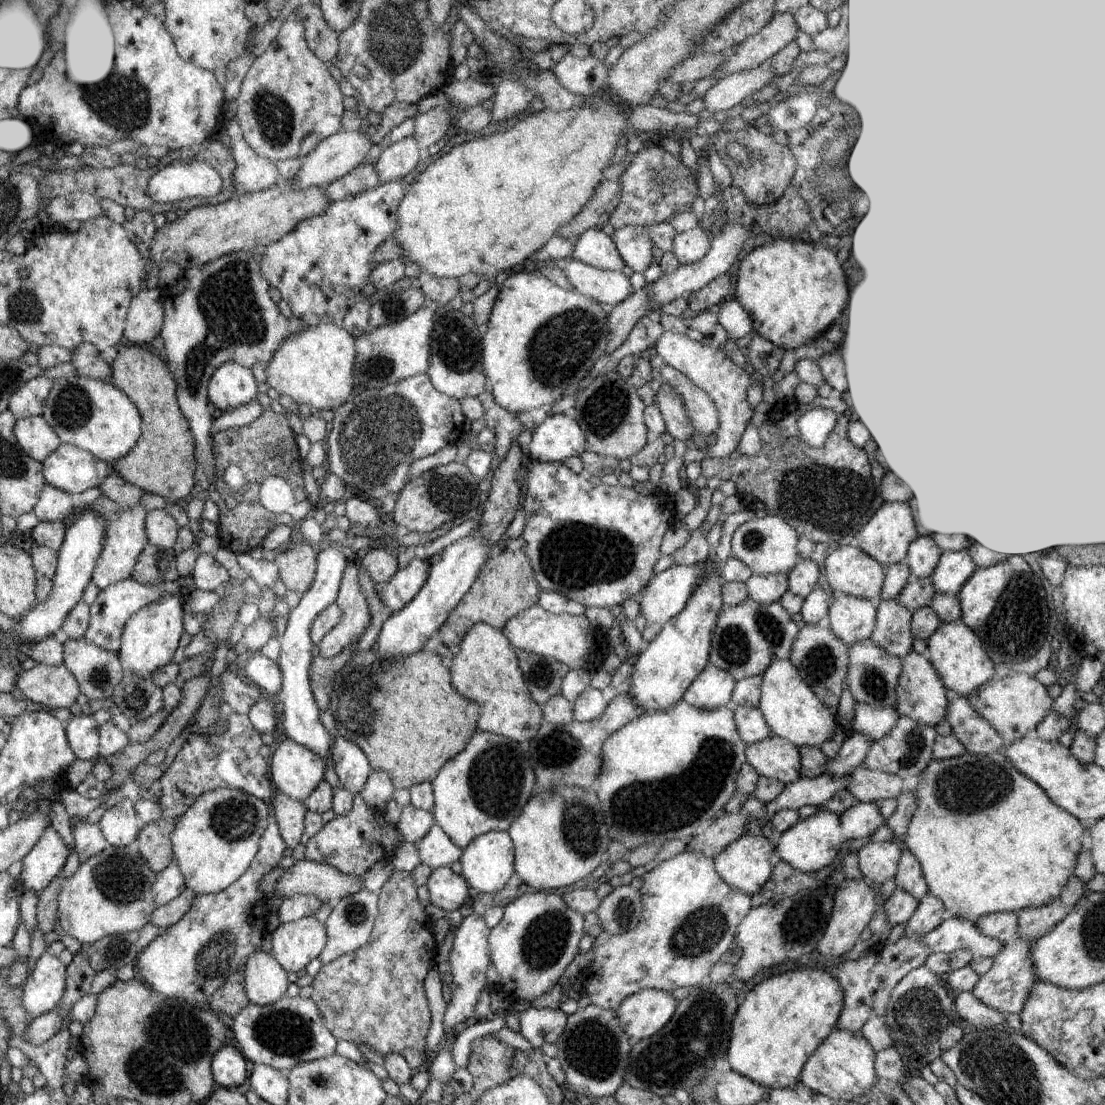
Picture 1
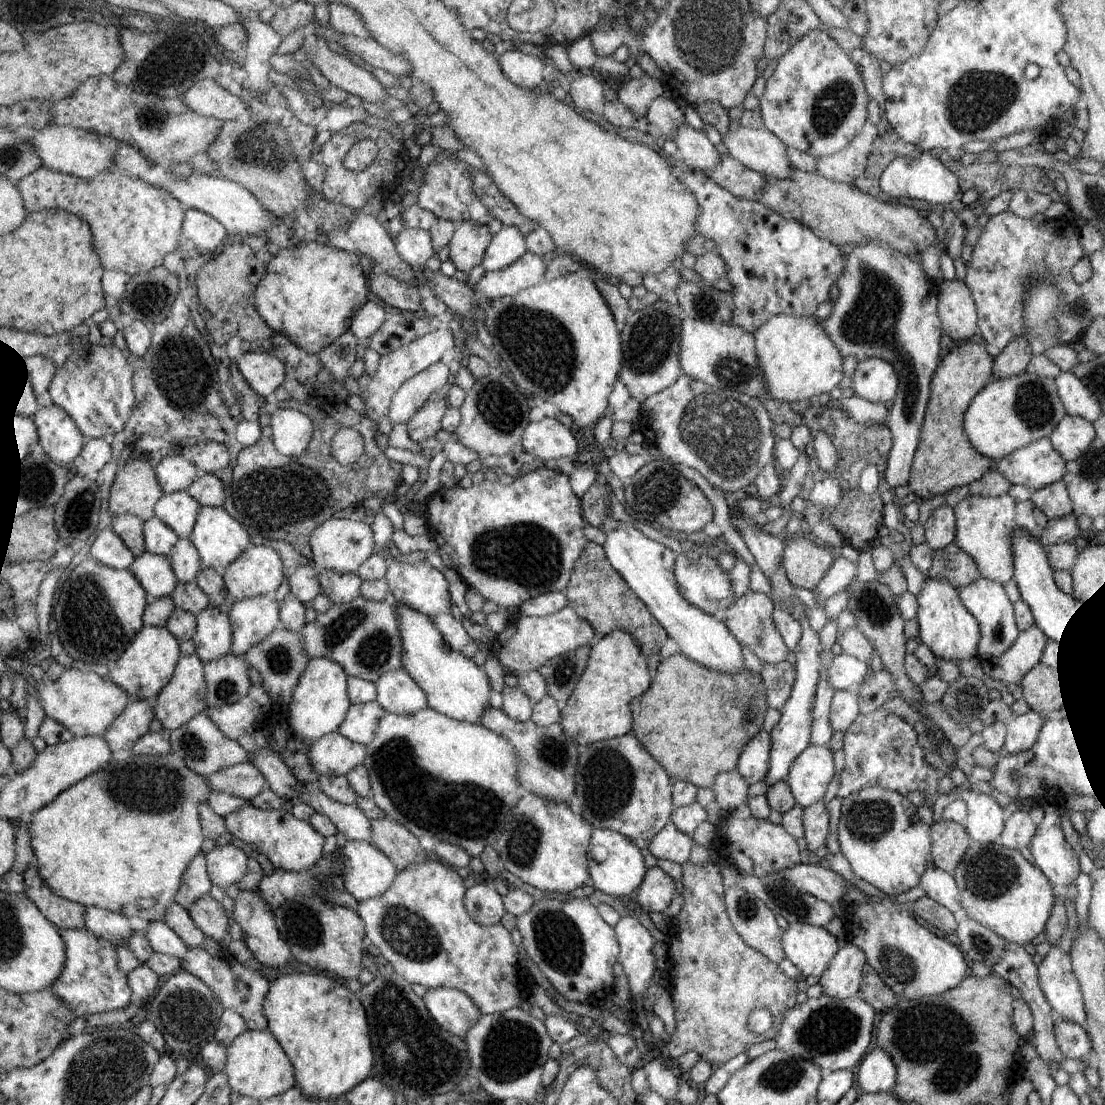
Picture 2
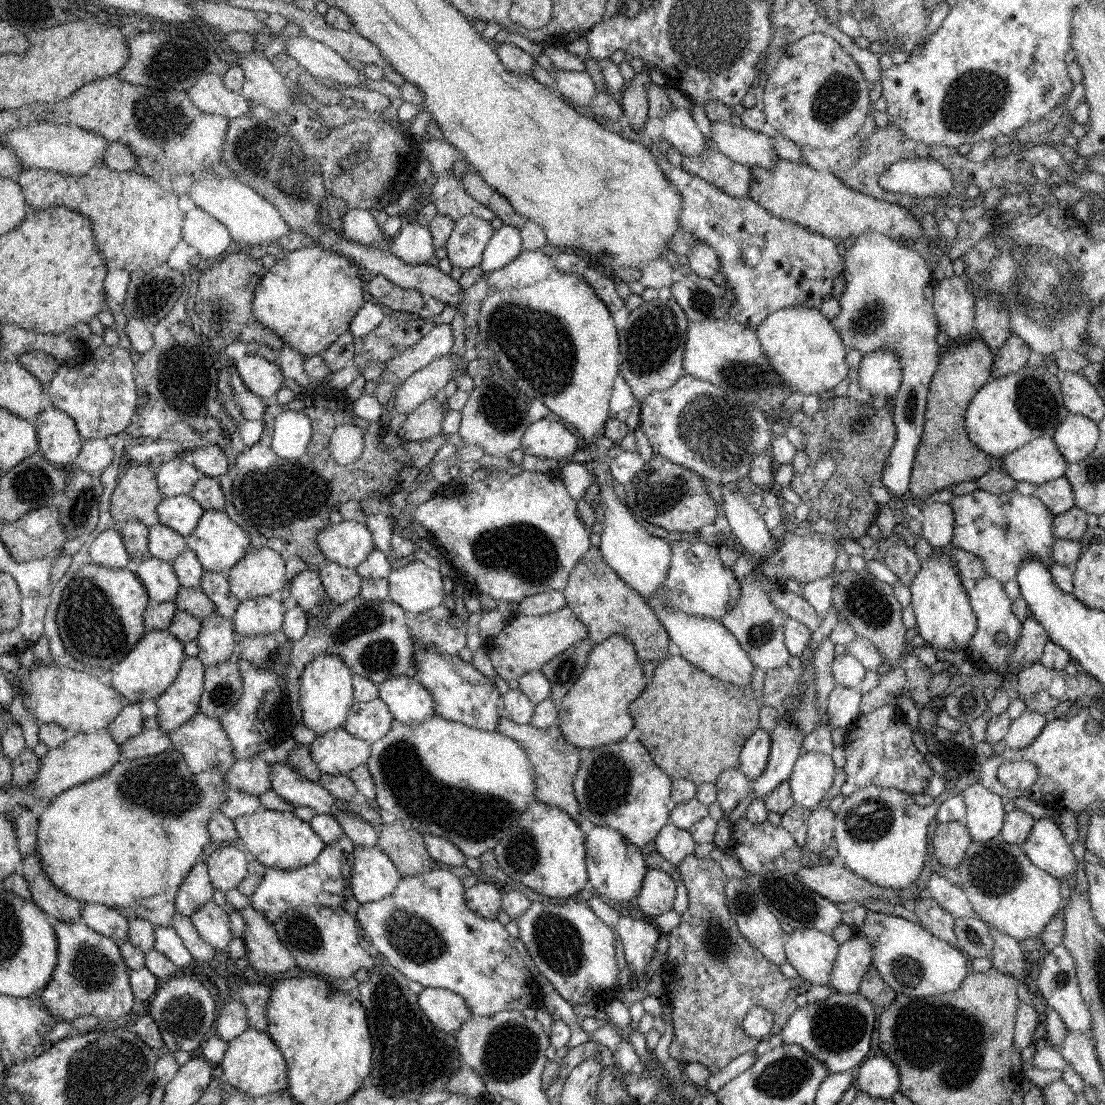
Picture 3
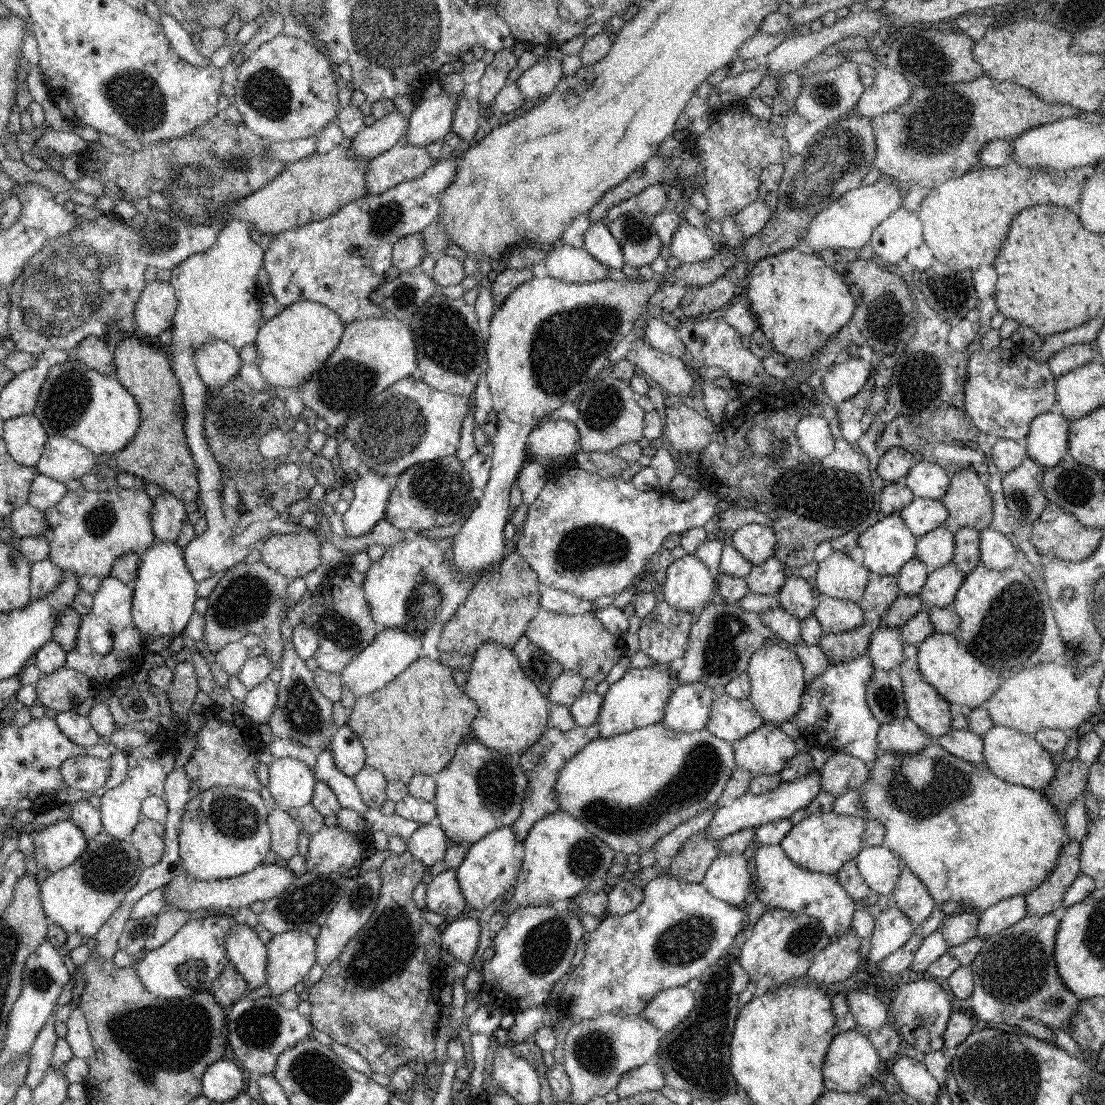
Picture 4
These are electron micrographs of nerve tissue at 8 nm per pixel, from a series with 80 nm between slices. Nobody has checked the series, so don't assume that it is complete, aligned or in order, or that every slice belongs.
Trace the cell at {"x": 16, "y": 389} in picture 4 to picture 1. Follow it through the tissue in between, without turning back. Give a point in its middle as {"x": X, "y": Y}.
{"x": 30, "y": 401}

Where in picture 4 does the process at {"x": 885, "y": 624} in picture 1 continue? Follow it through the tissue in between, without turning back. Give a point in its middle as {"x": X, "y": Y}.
{"x": 886, "y": 650}

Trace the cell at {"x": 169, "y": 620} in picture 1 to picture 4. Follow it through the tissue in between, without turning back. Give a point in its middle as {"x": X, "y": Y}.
{"x": 163, "y": 602}

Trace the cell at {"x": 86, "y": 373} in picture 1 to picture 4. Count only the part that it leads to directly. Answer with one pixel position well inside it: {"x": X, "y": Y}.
{"x": 95, "y": 353}

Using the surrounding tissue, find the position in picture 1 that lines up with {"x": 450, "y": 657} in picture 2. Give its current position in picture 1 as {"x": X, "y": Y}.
{"x": 654, "y": 657}

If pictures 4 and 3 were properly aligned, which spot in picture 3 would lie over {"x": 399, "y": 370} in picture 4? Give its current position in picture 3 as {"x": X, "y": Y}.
{"x": 705, "y": 370}

